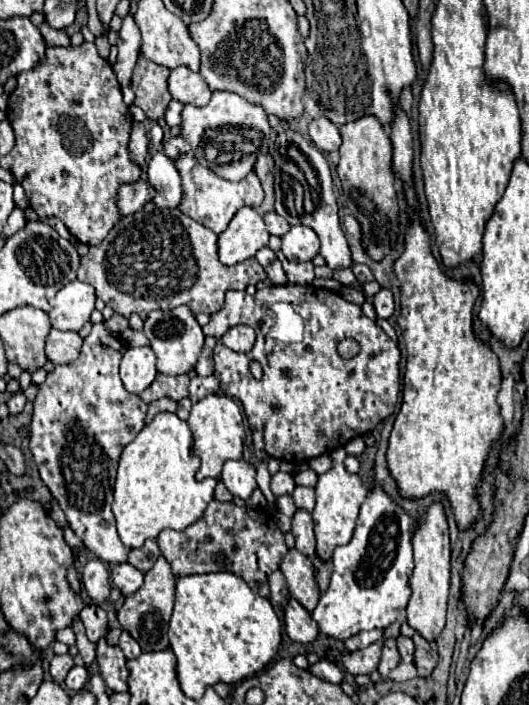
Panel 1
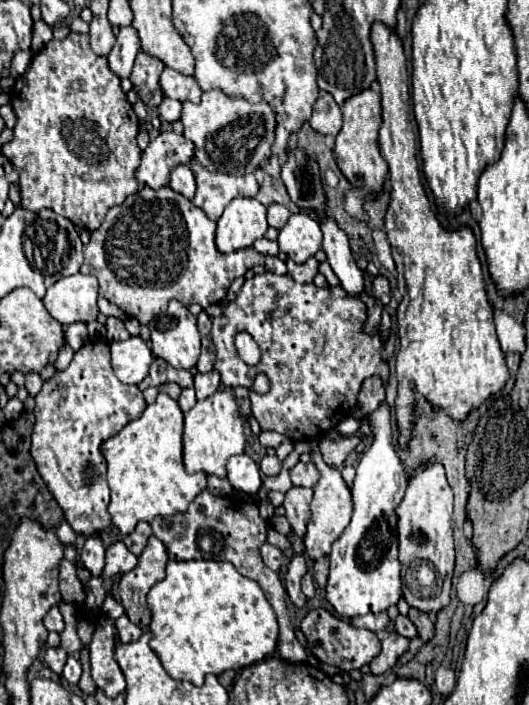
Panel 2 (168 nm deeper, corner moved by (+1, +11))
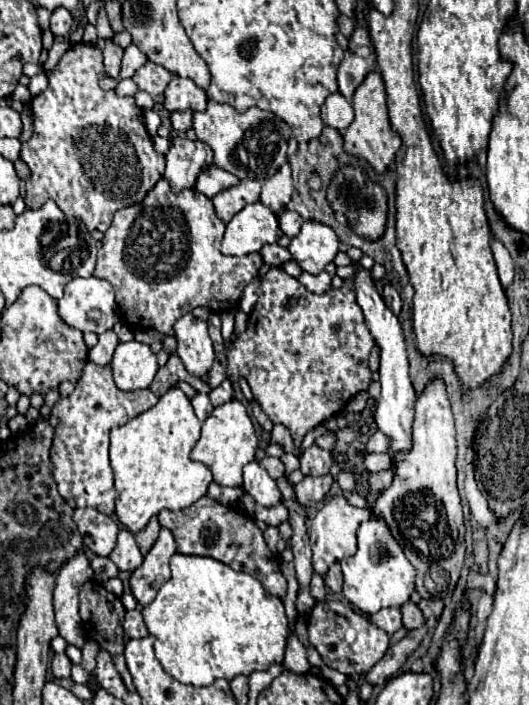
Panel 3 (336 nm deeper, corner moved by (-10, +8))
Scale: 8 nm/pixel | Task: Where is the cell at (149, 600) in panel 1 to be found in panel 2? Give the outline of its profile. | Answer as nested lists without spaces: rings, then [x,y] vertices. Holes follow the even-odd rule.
[[[150,536],[144,552],[138,558],[136,568],[122,574],[118,584],[120,602],[126,608],[128,618],[144,630],[150,624],[146,594],[154,584],[158,584],[164,578],[166,562],[168,562],[168,552],[164,544],[156,536]]]

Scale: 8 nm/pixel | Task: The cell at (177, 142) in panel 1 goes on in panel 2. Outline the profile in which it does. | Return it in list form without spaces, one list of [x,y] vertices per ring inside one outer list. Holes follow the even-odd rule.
[[[162,132],[144,150],[140,168],[136,170],[136,178],[142,186],[150,186],[154,190],[162,188],[168,184],[172,168],[176,168],[178,164],[188,164],[192,156],[194,144],[190,140],[174,132]]]

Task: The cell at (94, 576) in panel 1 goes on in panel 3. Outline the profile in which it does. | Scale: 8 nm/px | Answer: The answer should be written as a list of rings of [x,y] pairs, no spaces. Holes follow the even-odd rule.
[[[75,509],[73,519],[79,527],[85,547],[99,557],[109,557],[117,543],[117,523],[109,515],[103,515],[95,509]]]

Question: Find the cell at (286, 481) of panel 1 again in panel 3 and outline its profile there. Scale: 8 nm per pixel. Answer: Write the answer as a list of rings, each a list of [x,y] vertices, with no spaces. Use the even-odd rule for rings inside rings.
[[[265,457],[265,459],[261,461],[261,465],[265,467],[265,471],[267,471],[273,479],[283,477],[283,473],[285,473],[285,465],[283,465],[281,459],[277,459],[277,457]]]

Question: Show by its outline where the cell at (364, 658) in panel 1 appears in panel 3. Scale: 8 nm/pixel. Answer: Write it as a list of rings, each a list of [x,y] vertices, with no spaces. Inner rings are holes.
[[[321,601],[313,607],[309,615],[309,641],[319,651],[323,663],[343,675],[367,673],[389,649],[389,635],[341,601]]]

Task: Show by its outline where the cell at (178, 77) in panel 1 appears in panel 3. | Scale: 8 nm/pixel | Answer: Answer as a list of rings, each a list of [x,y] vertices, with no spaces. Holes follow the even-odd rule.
[[[173,75],[171,83],[167,85],[163,105],[167,111],[183,111],[183,109],[205,111],[207,95],[191,79],[183,79],[179,75]]]

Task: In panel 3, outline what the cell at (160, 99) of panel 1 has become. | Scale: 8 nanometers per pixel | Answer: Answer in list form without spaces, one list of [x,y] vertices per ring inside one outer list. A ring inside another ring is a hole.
[[[147,61],[139,71],[135,71],[133,81],[137,83],[139,89],[151,93],[151,97],[155,99],[155,103],[163,103],[163,91],[169,85],[171,77],[173,75],[165,67],[157,65],[153,61]]]

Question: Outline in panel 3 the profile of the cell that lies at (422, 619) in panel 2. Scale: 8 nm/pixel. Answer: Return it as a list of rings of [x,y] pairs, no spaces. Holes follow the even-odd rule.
[[[421,599],[419,609],[423,611],[423,617],[441,617],[443,601],[441,599]]]

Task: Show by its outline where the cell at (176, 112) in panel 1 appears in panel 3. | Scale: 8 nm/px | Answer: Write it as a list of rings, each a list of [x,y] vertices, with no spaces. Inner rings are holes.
[[[185,109],[185,111],[175,111],[171,113],[171,125],[175,131],[187,131],[191,129],[191,123],[193,123],[193,111],[191,109]]]

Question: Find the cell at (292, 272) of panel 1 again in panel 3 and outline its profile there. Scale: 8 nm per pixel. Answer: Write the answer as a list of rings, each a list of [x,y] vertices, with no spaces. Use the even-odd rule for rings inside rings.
[[[329,263],[321,273],[311,275],[311,273],[301,273],[299,281],[305,285],[307,291],[311,293],[325,293],[331,287],[331,279],[335,275],[335,265]]]

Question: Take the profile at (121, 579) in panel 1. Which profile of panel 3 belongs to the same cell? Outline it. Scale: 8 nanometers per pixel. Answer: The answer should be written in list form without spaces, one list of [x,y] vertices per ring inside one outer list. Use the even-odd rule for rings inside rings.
[[[127,529],[119,531],[117,545],[111,551],[109,559],[119,567],[119,571],[135,571],[143,563],[143,555],[135,543],[133,533],[129,533]]]

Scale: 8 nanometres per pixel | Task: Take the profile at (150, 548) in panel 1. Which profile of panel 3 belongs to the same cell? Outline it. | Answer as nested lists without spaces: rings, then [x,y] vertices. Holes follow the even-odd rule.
[[[153,517],[153,519],[147,523],[147,527],[135,535],[135,541],[137,541],[137,545],[139,545],[139,549],[141,549],[143,555],[149,553],[149,549],[153,547],[153,543],[155,543],[157,537],[159,537],[159,531],[161,531],[159,521],[157,521],[157,517]]]

